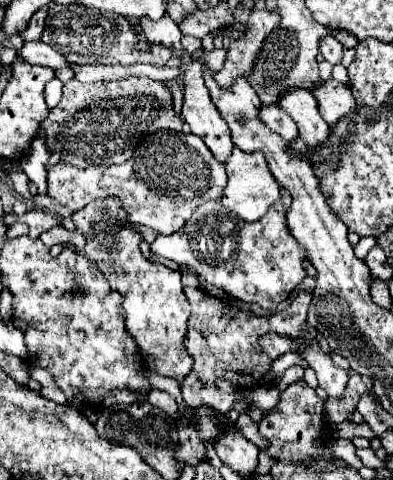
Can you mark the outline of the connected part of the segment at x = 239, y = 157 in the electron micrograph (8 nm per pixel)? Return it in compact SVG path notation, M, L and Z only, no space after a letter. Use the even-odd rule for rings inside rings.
M234 148L230 160L226 162L226 174L228 174L228 186L224 188L222 204L230 212L234 212L240 220L254 222L262 218L276 200L280 200L280 184L270 174L270 168L262 152L242 152Z

